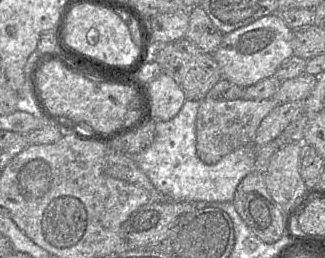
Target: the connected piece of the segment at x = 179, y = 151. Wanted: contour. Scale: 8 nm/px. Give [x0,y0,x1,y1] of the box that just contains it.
[134,99,257,203]

